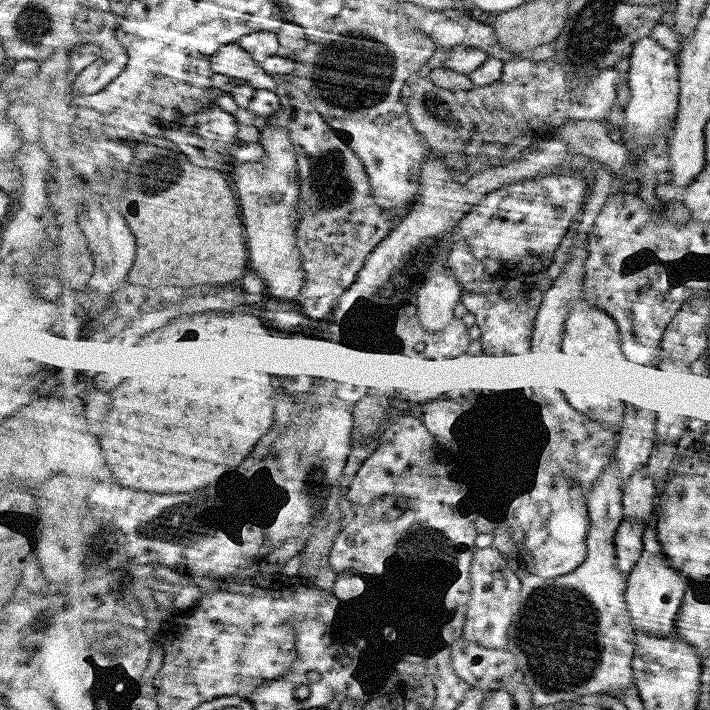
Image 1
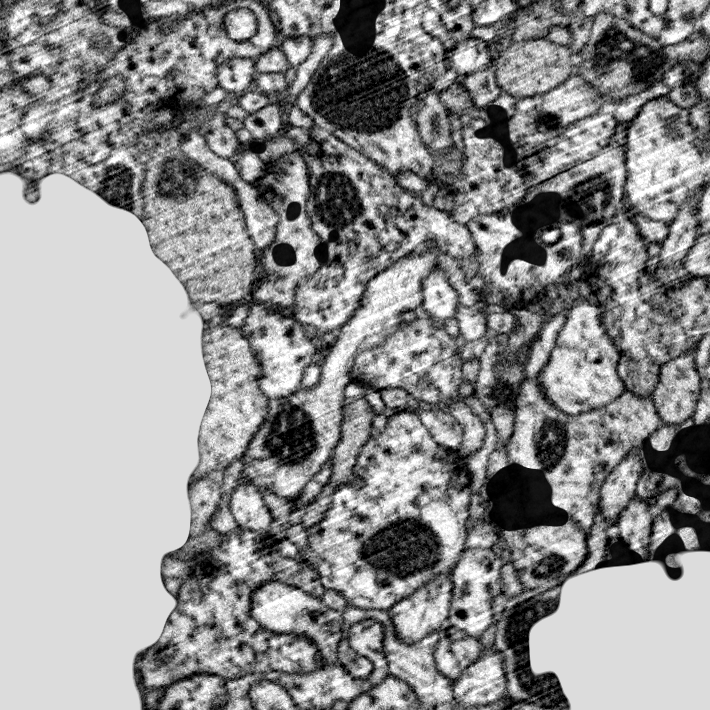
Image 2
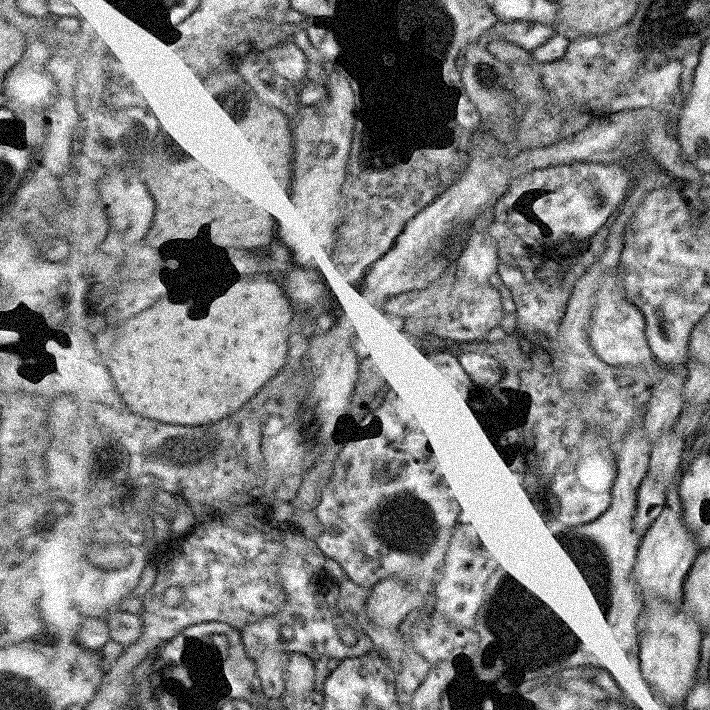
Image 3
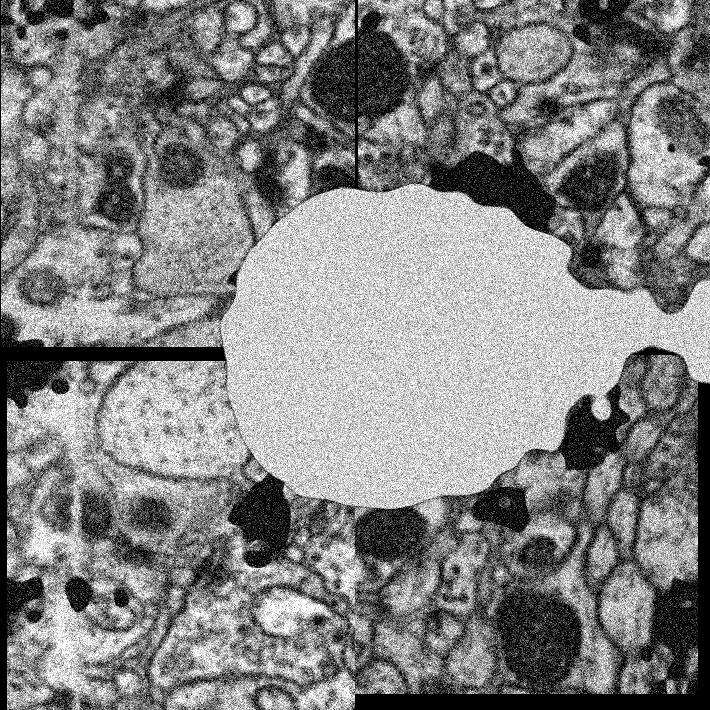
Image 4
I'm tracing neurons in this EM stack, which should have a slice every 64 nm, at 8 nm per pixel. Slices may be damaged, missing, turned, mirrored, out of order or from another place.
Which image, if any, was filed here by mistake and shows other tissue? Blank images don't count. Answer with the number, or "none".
none

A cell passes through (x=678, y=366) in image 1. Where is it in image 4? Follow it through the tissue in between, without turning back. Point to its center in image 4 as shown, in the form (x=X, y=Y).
(x=642, y=441)

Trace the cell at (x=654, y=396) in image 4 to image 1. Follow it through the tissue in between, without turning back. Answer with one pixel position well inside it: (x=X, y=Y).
(x=686, y=339)

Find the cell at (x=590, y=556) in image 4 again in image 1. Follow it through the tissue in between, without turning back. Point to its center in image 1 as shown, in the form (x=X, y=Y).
(x=629, y=542)

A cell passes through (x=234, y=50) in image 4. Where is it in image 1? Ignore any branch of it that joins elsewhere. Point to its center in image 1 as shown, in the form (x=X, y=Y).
(x=234, y=61)

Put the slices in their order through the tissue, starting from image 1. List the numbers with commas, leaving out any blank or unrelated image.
1, 3, 2, 4

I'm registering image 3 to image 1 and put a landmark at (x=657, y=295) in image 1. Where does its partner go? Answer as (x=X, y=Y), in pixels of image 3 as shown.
(x=687, y=295)

